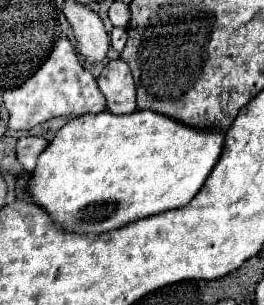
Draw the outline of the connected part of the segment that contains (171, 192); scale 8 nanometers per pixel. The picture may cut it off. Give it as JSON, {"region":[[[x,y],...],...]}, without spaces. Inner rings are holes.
{"region":[[[108,110],[100,114],[84,114],[68,120],[40,154],[30,180],[30,194],[34,204],[48,210],[64,230],[100,234],[190,204],[214,170],[222,148],[224,132],[198,132],[198,128],[178,124],[178,120],[170,120],[170,116],[150,110],[136,110],[132,114],[110,114]]]}

